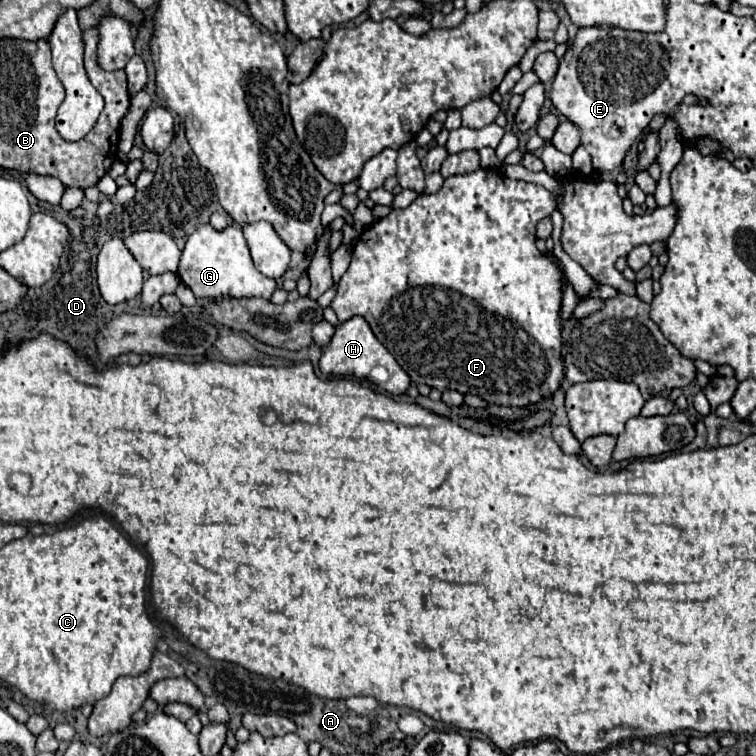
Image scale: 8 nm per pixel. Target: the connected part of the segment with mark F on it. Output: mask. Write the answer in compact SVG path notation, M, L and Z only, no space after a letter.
M477 168L467 174L449 176L443 188L437 194L419 194L409 208L391 210L389 216L377 220L371 228L367 228L359 242L353 248L353 258L349 270L341 276L337 296L331 302L339 322L345 322L353 316L363 316L377 340L393 354L397 364L409 374L411 382L427 384L437 390L453 390L461 394L477 394L485 402L495 402L503 406L531 406L539 400L551 396L561 380L563 380L563 358L561 358L561 288L565 282L561 264L551 254L541 254L535 246L535 226L539 220L551 216L555 210L555 200L549 190L539 184L529 184L521 180L509 180L505 174L497 170Z

